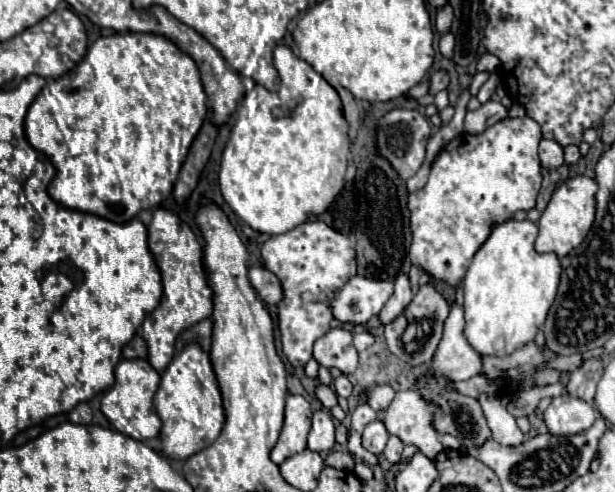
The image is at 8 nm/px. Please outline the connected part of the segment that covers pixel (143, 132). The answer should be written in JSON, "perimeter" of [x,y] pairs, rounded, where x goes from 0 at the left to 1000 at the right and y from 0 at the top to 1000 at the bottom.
{"perimeter":[[[182,69],[176,77],[159,77],[143,98],[143,110],[137,114],[137,122],[117,146],[111,146],[101,159],[81,163],[72,175],[72,183],[59,195],[59,203],[52,207],[52,215],[42,232],[39,260],[42,260],[46,289],[62,309],[72,309],[91,341],[91,358],[88,358],[85,374],[78,378],[78,390],[94,415],[127,427],[127,431],[143,431],[143,435],[163,439],[163,443],[189,451],[189,455],[208,455],[211,447],[218,447],[228,435],[228,427],[250,427],[276,398],[283,370],[289,362],[289,350],[302,325],[306,301],[309,301],[312,285],[319,280],[332,240],[335,240],[335,191],[332,191],[332,179],[325,167],[325,146],[322,146],[319,126],[302,106],[296,106],[280,81],[273,81],[270,73],[260,73],[260,69]]]}

